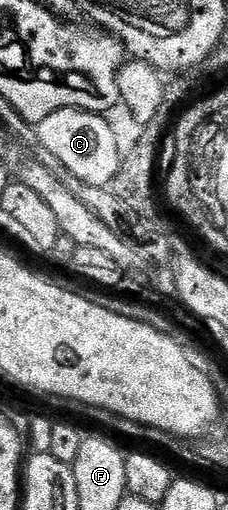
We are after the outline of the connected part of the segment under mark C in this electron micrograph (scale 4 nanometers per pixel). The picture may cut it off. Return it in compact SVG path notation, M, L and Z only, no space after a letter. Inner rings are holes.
M58 109L41 123L35 124L38 140L47 152L54 153L58 161L78 179L90 186L107 188L118 173L122 146L116 140L112 127L103 114L78 109Z

